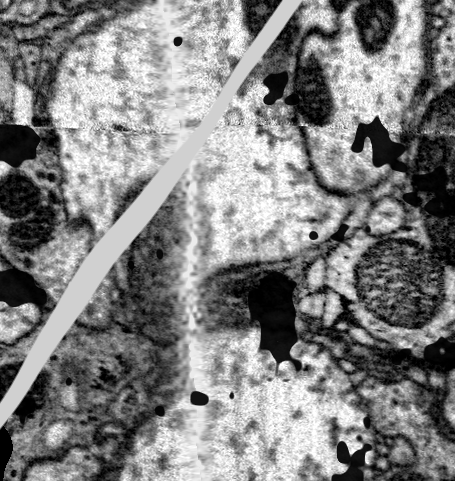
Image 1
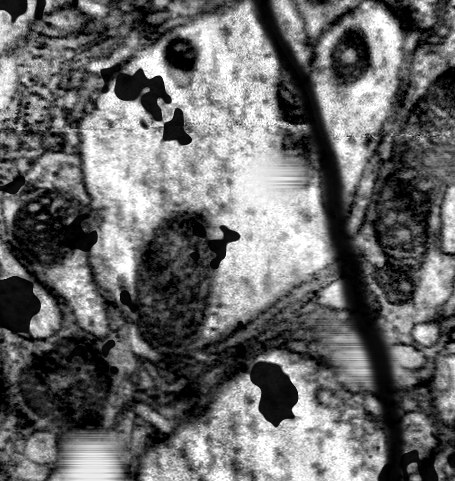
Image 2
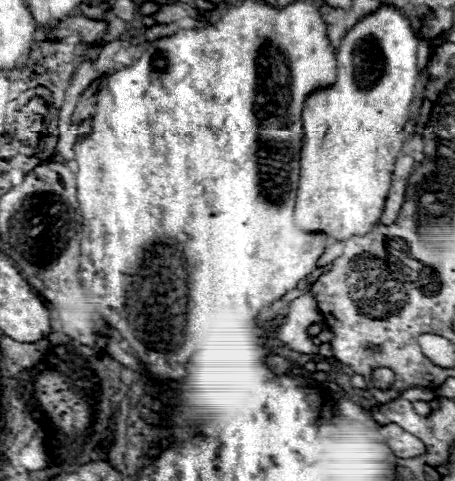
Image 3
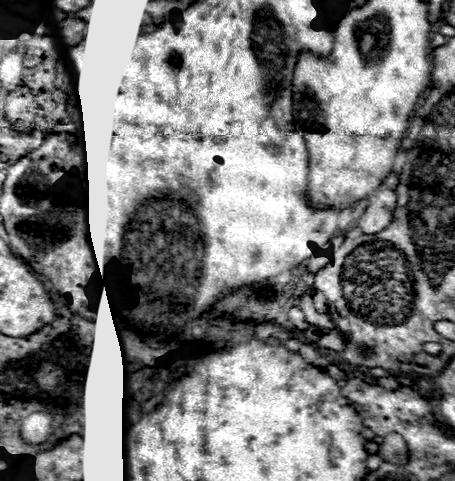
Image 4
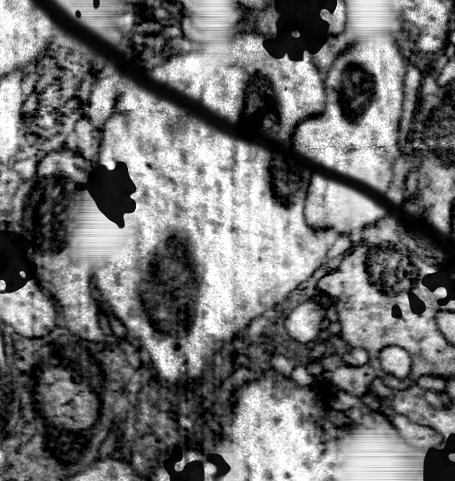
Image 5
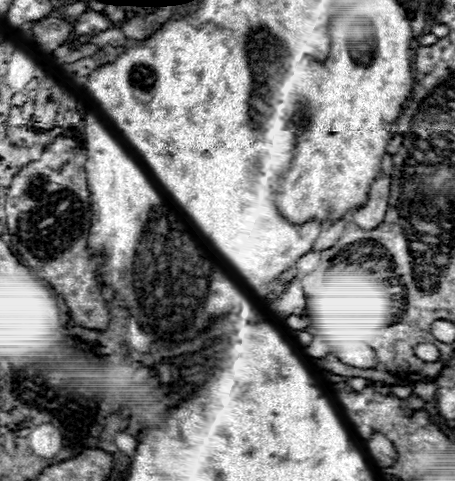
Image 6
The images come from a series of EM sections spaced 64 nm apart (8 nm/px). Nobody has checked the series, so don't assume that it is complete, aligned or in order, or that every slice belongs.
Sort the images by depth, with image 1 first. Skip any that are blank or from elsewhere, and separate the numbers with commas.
1, 4, 6, 2, 3, 5

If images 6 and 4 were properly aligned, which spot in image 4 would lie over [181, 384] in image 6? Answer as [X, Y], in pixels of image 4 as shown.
[166, 395]

